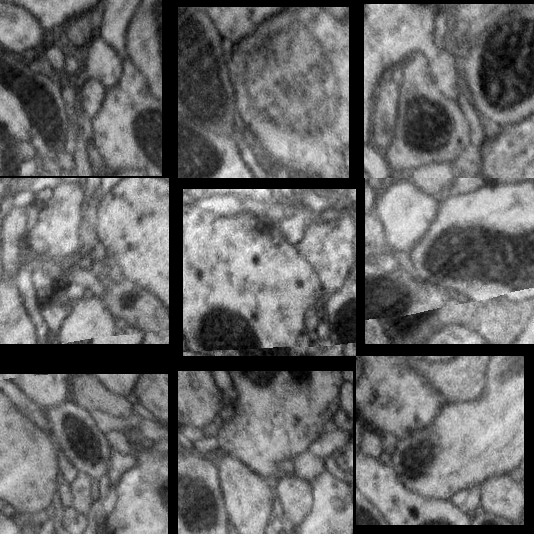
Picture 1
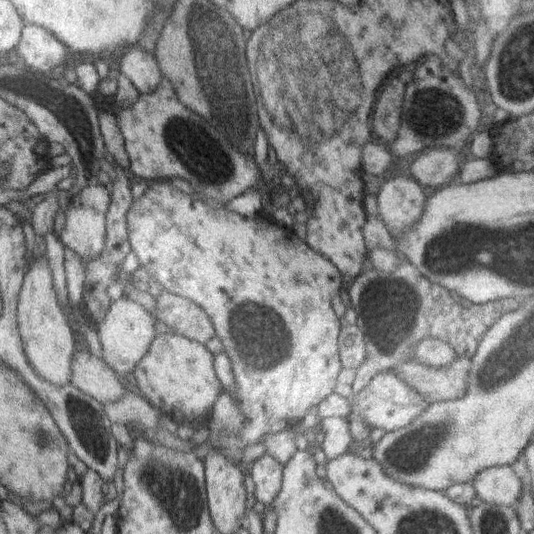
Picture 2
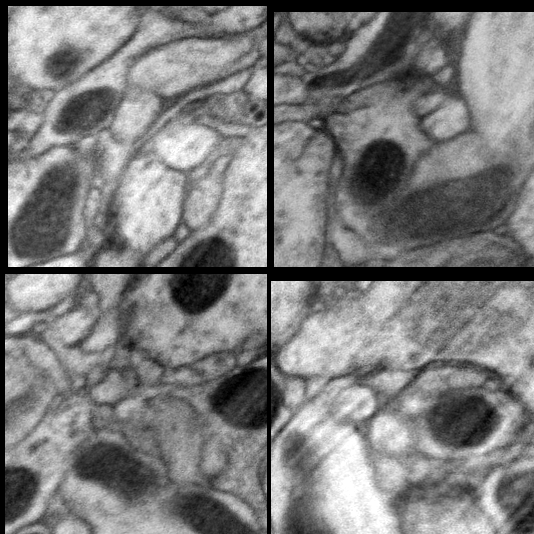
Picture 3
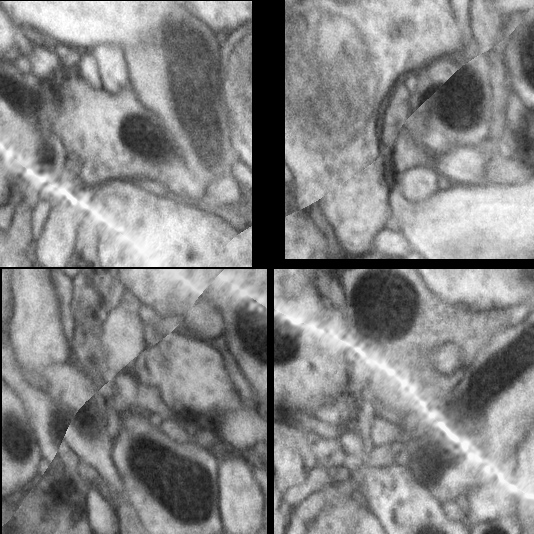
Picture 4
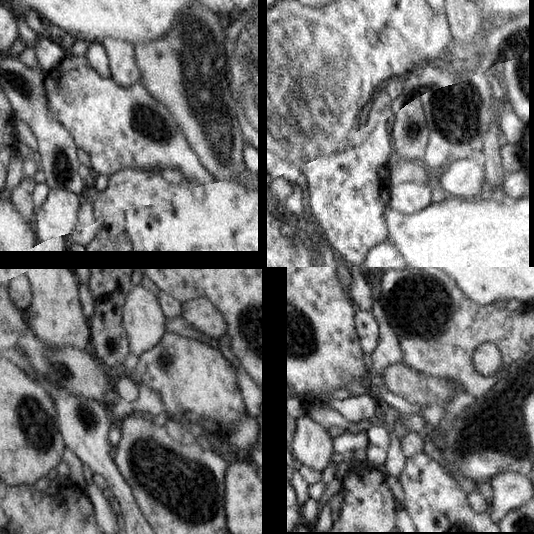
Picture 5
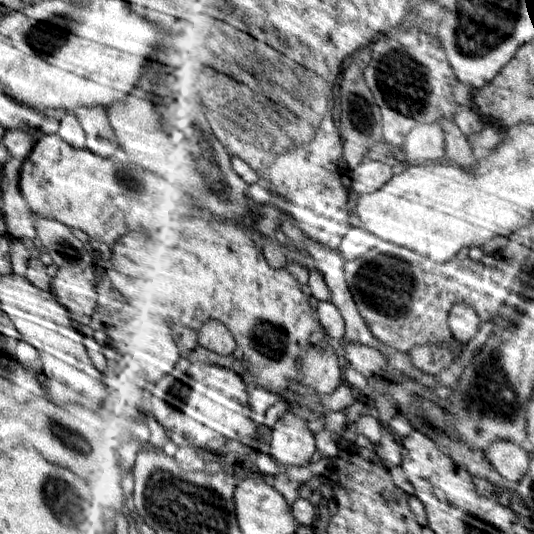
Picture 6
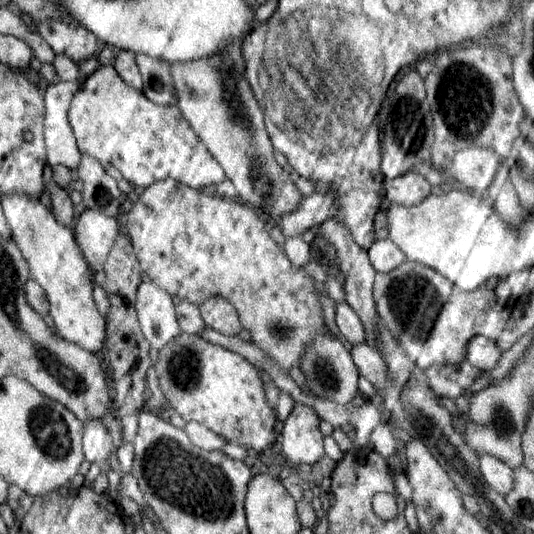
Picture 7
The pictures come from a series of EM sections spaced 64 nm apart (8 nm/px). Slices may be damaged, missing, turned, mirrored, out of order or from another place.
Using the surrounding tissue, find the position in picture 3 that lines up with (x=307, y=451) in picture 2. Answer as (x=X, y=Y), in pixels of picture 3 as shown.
(x=98, y=365)

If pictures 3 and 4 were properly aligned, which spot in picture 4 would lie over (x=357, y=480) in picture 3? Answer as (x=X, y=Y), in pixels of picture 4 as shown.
(x=502, y=198)

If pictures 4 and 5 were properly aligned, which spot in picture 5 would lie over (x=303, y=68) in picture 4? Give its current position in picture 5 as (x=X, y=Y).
(x=283, y=77)

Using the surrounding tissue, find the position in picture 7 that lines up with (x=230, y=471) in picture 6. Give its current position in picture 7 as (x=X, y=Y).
(x=244, y=457)

